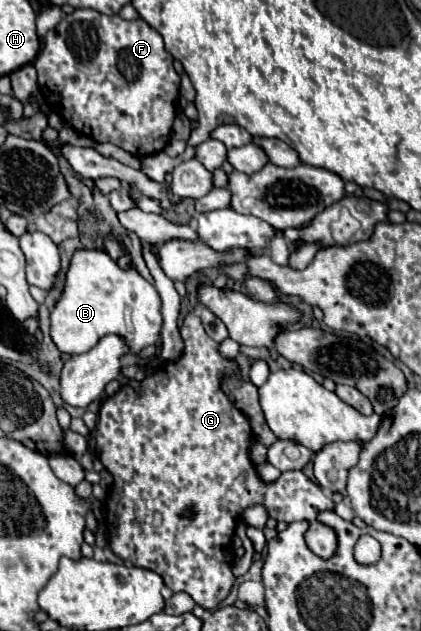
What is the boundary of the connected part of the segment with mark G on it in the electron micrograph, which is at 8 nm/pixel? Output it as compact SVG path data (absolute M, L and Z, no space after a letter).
M190 313L186 319L184 319L184 325L180 327L180 333L182 333L182 339L184 339L184 353L178 361L174 363L166 363L162 365L154 375L146 377L142 383L140 383L140 393L134 391L132 387L122 387L116 395L108 397L102 407L100 407L100 419L98 419L98 425L96 425L96 433L94 433L94 439L96 439L96 453L98 453L98 459L102 461L102 465L112 473L114 477L114 485L104 501L104 507L106 507L106 523L108 523L108 529L110 529L110 547L112 551L122 557L124 561L132 561L132 565L136 567L144 567L144 569L150 569L154 573L158 573L162 579L164 579L164 585L170 587L174 593L178 591L184 591L188 593L196 605L208 609L208 611L214 611L218 607L218 603L222 599L226 599L226 595L230 593L232 585L234 585L234 573L232 573L232 533L234 533L234 527L240 519L240 513L246 509L246 507L252 507L252 505L264 505L268 509L268 515L274 517L276 521L286 521L286 523L292 523L292 521L302 521L302 519L316 519L316 515L320 511L326 511L326 509L334 509L334 501L330 499L330 495L324 495L324 491L314 483L310 481L302 471L294 471L294 483L262 483L256 475L256 469L254 469L254 463L250 461L248 457L248 447L250 447L250 441L252 441L252 429L250 429L250 423L248 419L238 411L234 409L234 405L230 403L230 399L224 395L222 387L220 387L220 381L222 381L222 375L228 375L228 373L238 373L238 367L236 367L236 361L228 361L224 357L220 357L218 353L218 343L212 341L202 323L200 323L200 317L196 313Z

